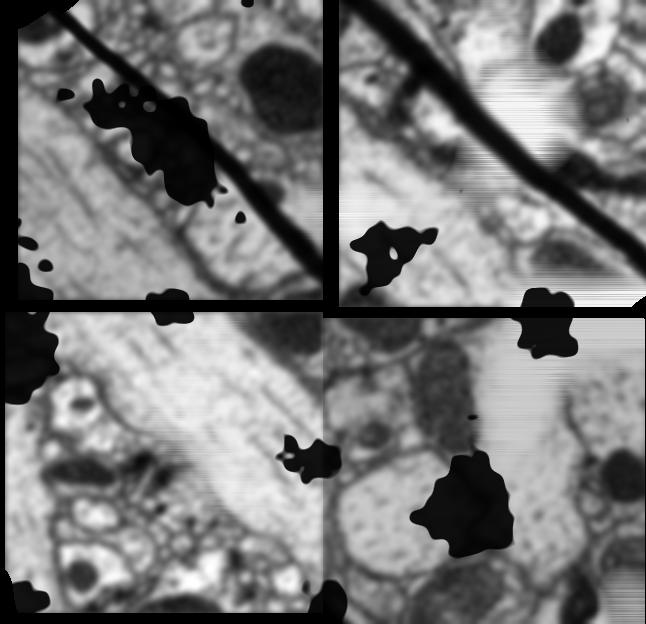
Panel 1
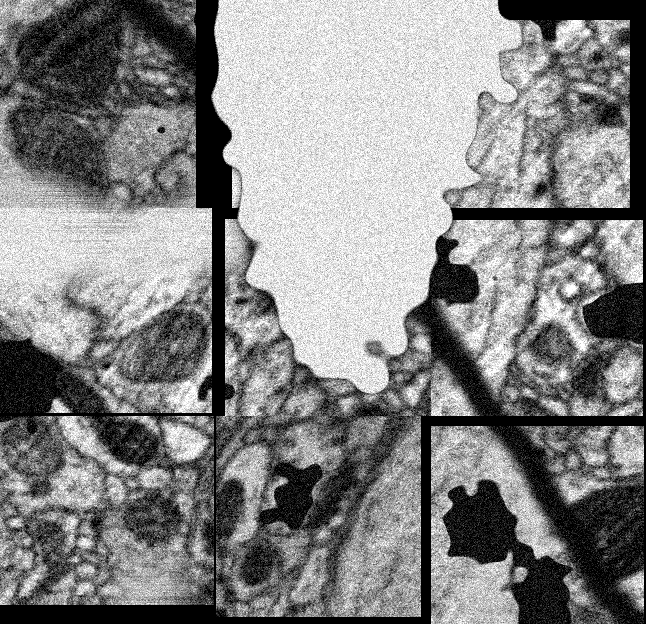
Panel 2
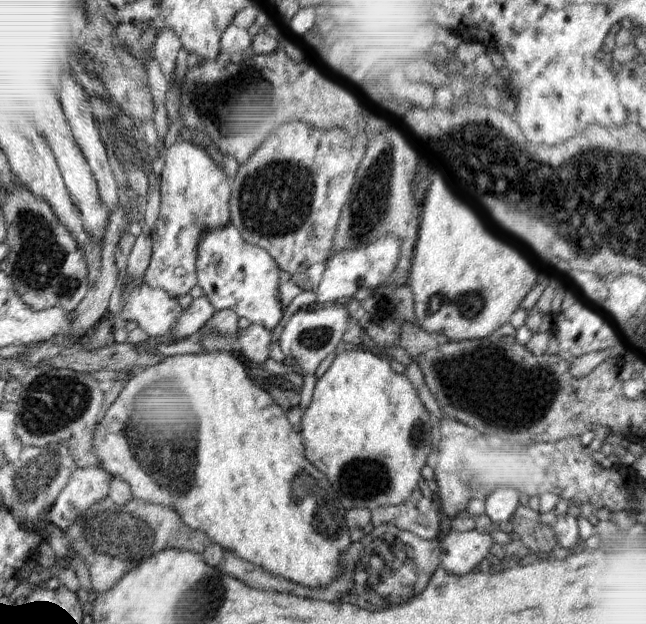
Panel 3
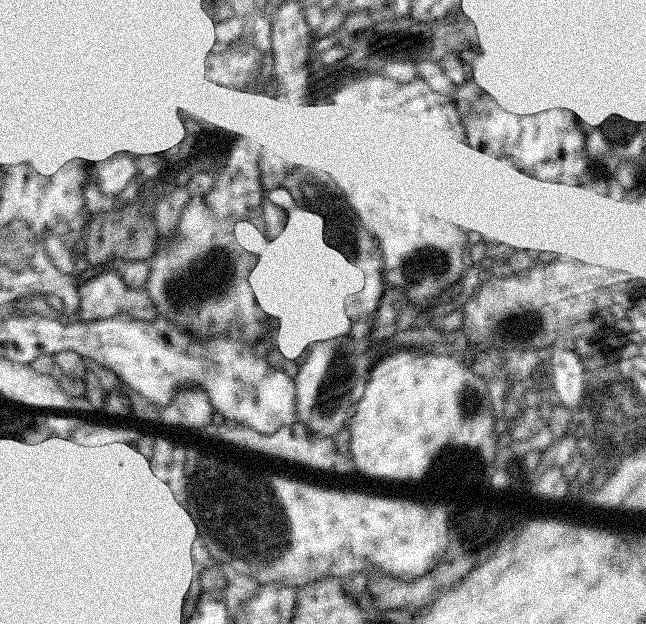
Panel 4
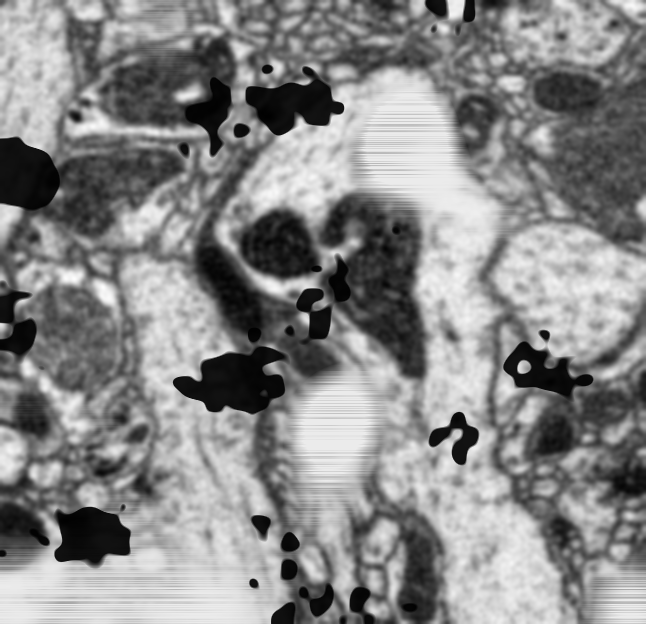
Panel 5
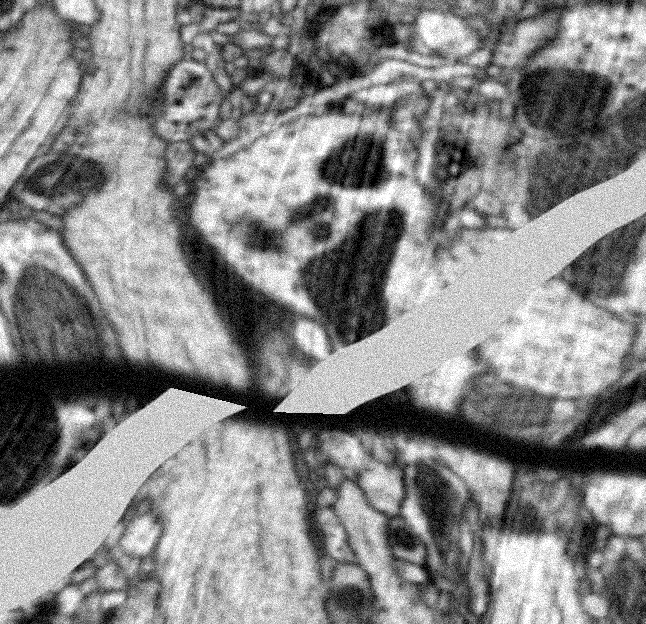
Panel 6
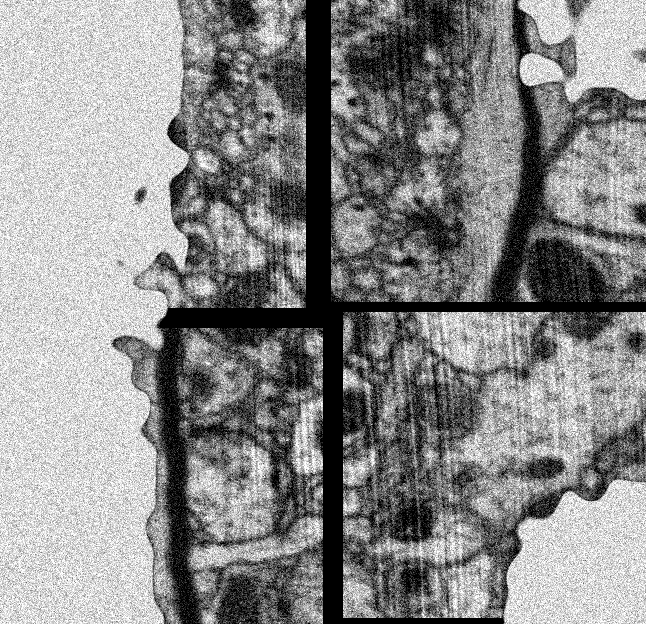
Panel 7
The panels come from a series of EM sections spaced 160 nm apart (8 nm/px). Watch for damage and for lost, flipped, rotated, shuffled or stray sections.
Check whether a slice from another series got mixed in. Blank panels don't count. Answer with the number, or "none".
none

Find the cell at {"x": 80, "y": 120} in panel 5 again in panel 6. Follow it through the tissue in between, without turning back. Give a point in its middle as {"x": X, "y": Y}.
{"x": 194, "y": 101}

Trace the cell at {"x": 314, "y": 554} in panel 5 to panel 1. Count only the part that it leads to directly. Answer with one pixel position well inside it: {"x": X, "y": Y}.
{"x": 528, "y": 224}

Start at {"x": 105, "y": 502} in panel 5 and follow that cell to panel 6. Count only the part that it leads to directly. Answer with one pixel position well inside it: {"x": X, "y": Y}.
{"x": 7, "y": 461}

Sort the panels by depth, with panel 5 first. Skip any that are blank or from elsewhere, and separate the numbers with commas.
5, 6, 2, 1, 7, 3, 4

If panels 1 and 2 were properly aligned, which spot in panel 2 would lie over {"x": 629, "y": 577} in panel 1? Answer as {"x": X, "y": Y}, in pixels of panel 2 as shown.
{"x": 45, "y": 432}

